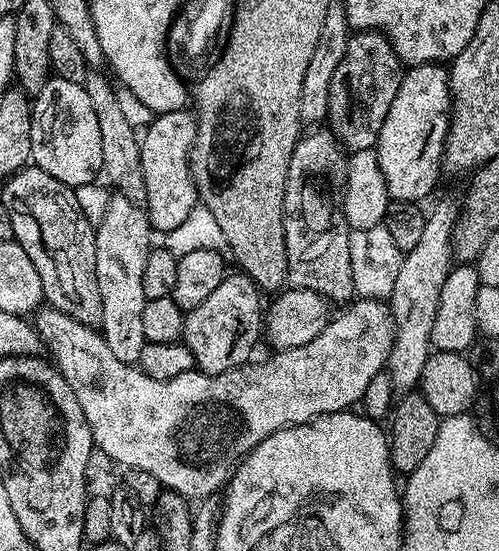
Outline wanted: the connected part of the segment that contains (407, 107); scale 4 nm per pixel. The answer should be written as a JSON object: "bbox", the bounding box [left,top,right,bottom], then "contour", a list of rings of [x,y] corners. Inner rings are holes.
{"bbox":[374,64,451,202],"contour":[[[444,64],[411,65],[398,86],[394,102],[390,102],[390,114],[386,114],[386,122],[382,122],[374,149],[393,201],[423,202],[435,190],[442,177],[444,144],[448,141],[451,114],[448,68]]]}

